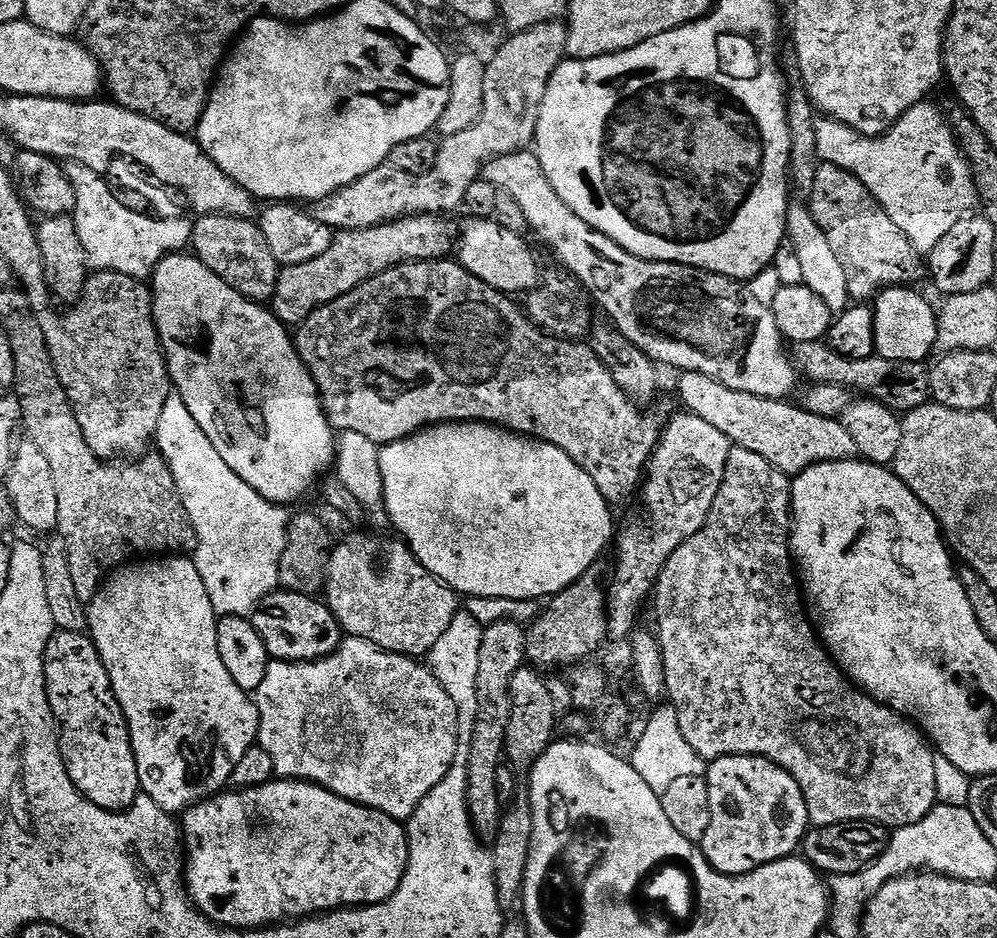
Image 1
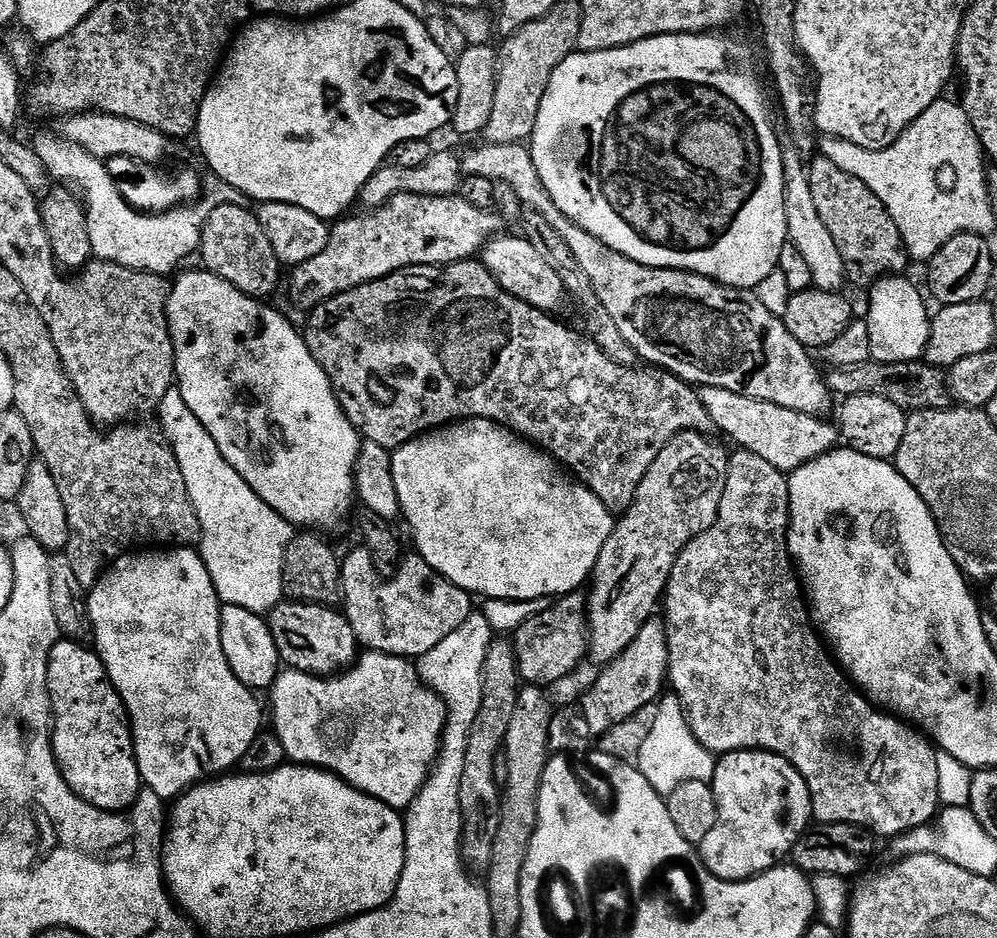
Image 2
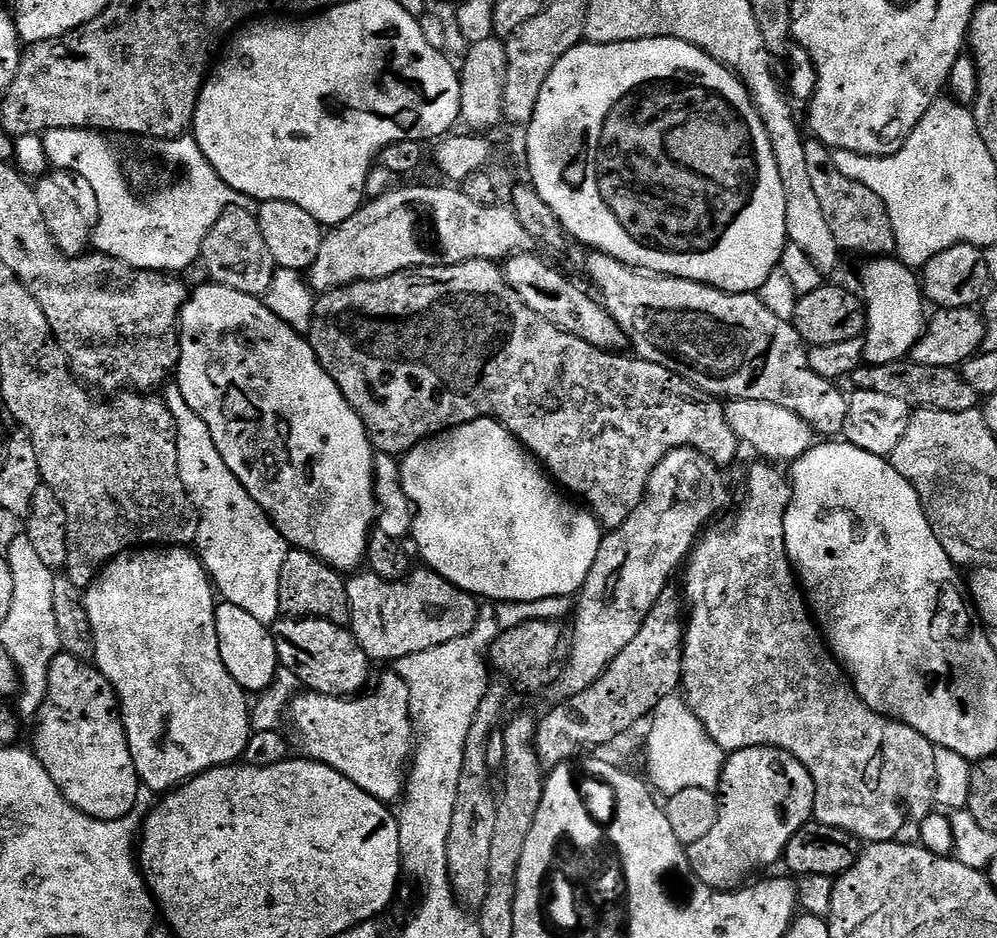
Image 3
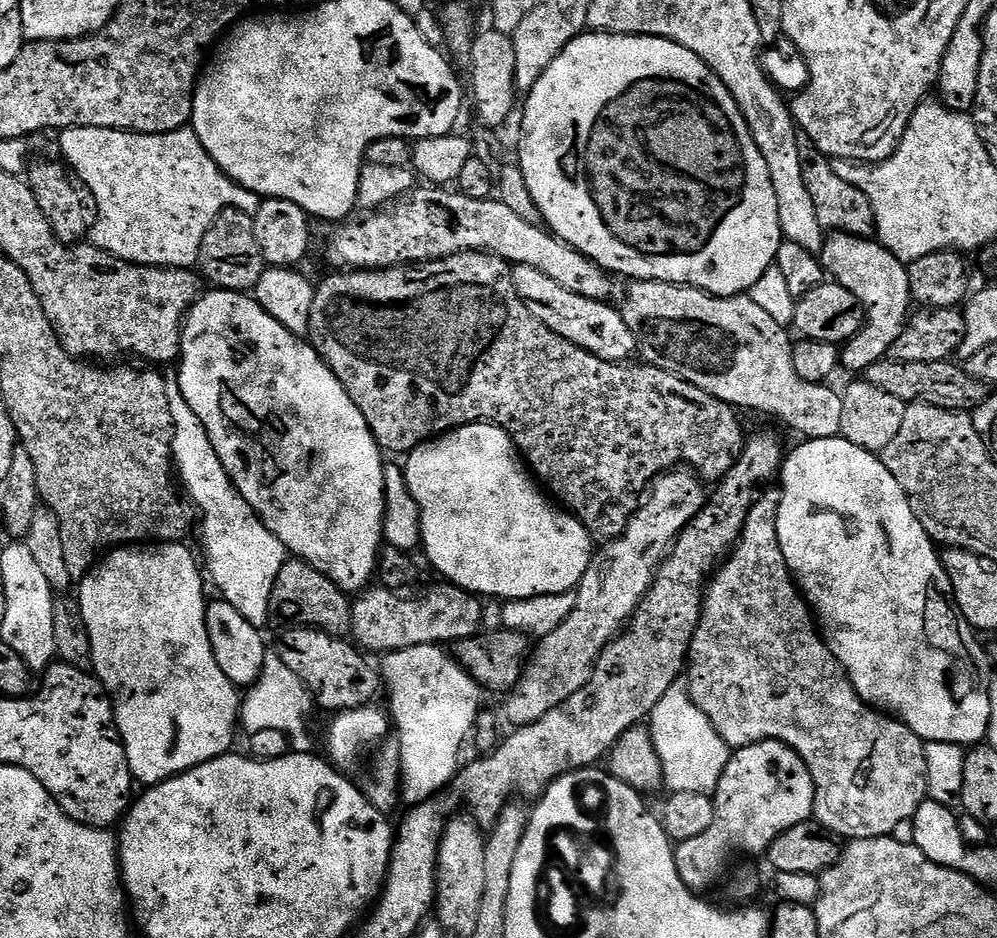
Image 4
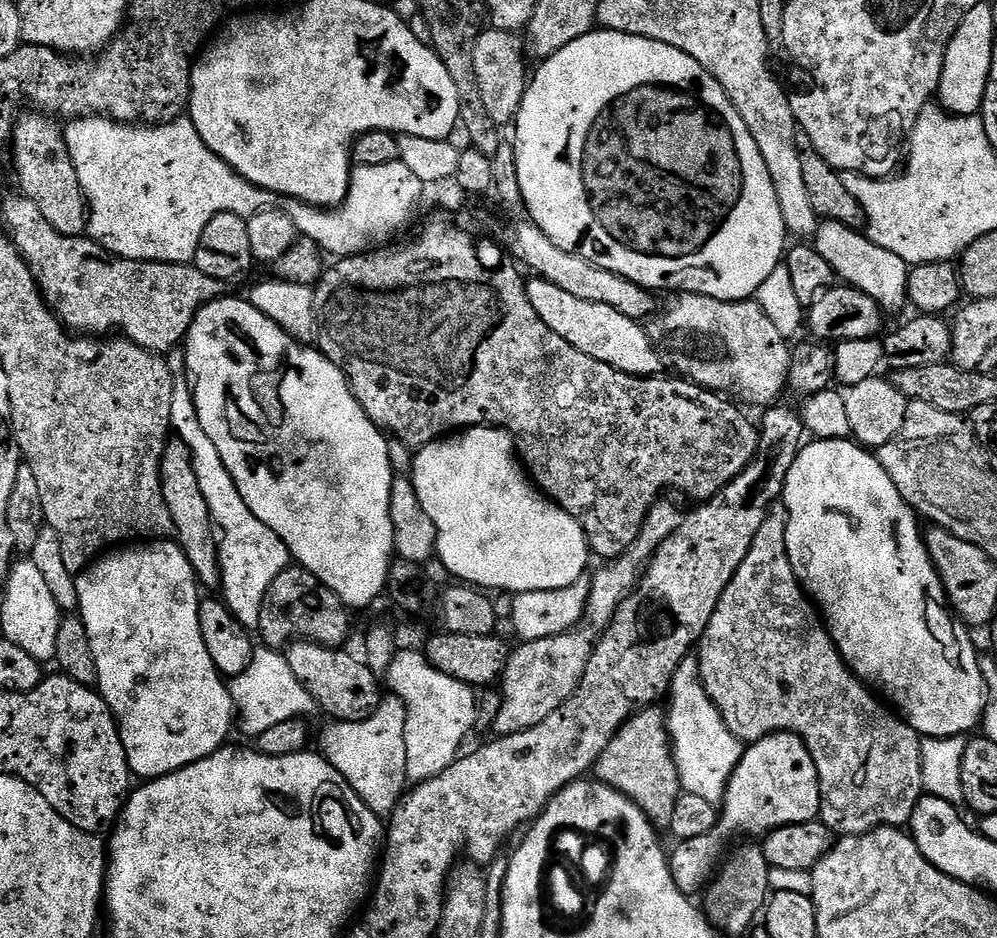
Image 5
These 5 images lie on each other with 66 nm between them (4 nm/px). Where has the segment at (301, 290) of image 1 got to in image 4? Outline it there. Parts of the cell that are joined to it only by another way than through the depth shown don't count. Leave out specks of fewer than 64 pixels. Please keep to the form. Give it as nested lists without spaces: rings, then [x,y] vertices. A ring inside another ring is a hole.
[[[419,186],[413,187],[411,190],[404,193],[403,196],[393,200],[391,204],[384,205],[379,210],[369,211],[364,214],[361,220],[357,218],[349,219],[347,222],[341,223],[340,228],[332,236],[332,241],[328,244],[328,264],[329,269],[332,270],[375,270],[378,268],[397,268],[400,264],[423,264],[426,260],[441,260],[446,256],[453,256],[459,252],[487,252],[494,256],[500,256],[504,260],[507,260],[509,264],[515,266],[518,264],[525,264],[526,266],[534,266],[534,270],[541,271],[542,274],[547,274],[553,282],[559,282],[565,290],[571,290],[573,294],[582,294],[582,298],[590,298],[591,300],[602,300],[605,302],[611,301],[612,295],[616,292],[616,283],[618,283],[617,277],[605,270],[602,266],[598,266],[590,258],[586,258],[586,254],[582,254],[578,250],[574,250],[565,240],[560,240],[557,236],[553,236],[548,231],[547,227],[537,226],[526,222],[524,218],[517,214],[514,214],[513,210],[504,205],[498,198],[491,200],[475,200],[474,198],[466,198],[460,195],[456,190],[445,190],[440,186]]]

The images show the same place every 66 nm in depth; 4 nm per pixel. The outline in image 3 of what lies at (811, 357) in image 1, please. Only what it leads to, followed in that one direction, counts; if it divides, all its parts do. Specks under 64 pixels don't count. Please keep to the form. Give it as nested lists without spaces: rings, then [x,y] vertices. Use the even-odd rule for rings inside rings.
[[[903,359],[889,364],[857,366],[850,373],[851,380],[853,389],[874,394],[890,394],[890,398],[898,398],[906,402],[912,410],[933,408],[939,412],[965,412],[976,408],[978,404],[974,386],[970,386],[970,382],[966,382],[956,368],[922,366]]]

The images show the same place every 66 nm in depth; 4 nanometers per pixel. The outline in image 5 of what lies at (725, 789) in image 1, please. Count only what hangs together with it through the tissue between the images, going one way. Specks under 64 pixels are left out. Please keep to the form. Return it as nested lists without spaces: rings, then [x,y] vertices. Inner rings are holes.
[[[771,732],[760,740],[751,741],[743,749],[738,766],[724,792],[722,811],[715,829],[702,834],[702,838],[679,841],[673,852],[671,849],[672,877],[678,890],[690,898],[695,897],[695,892],[700,894],[705,891],[718,868],[716,847],[720,844],[720,836],[736,836],[741,832],[748,836],[744,838],[764,838],[776,828],[810,822],[817,819],[819,814],[818,770],[802,738],[792,732]]]

